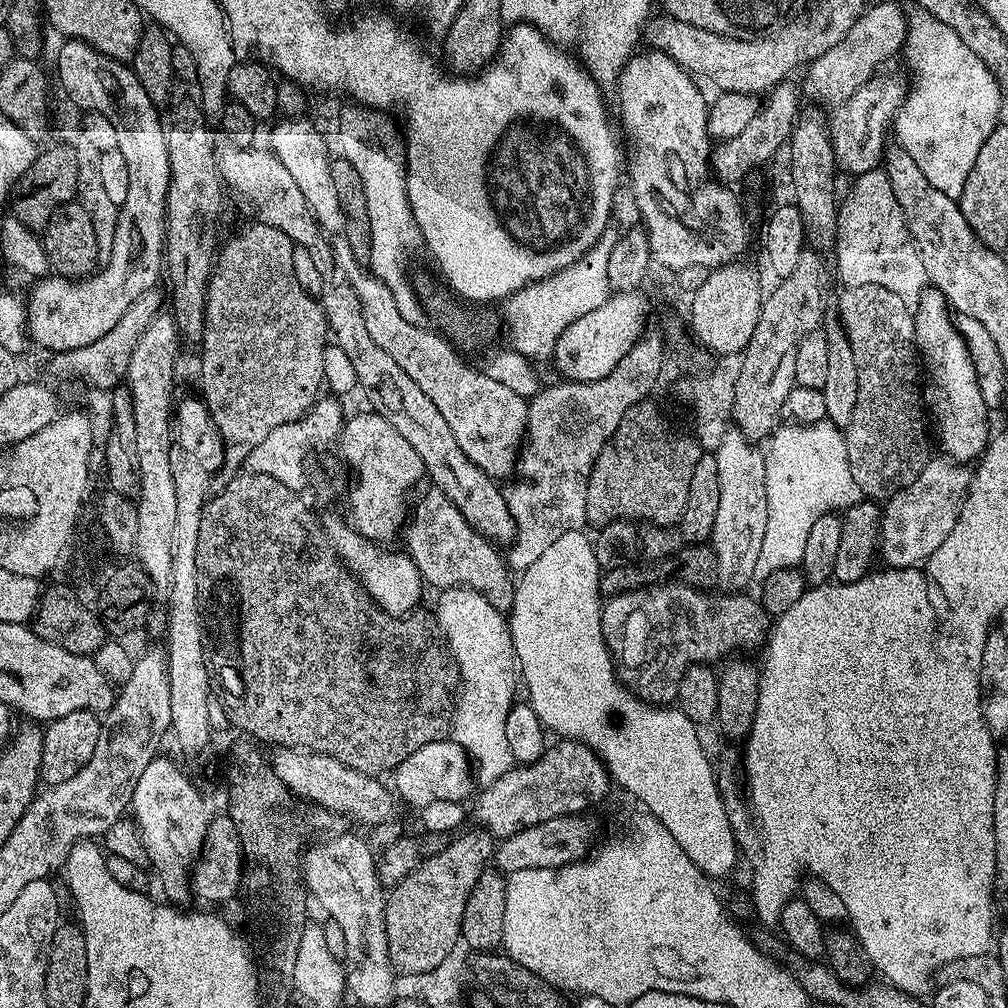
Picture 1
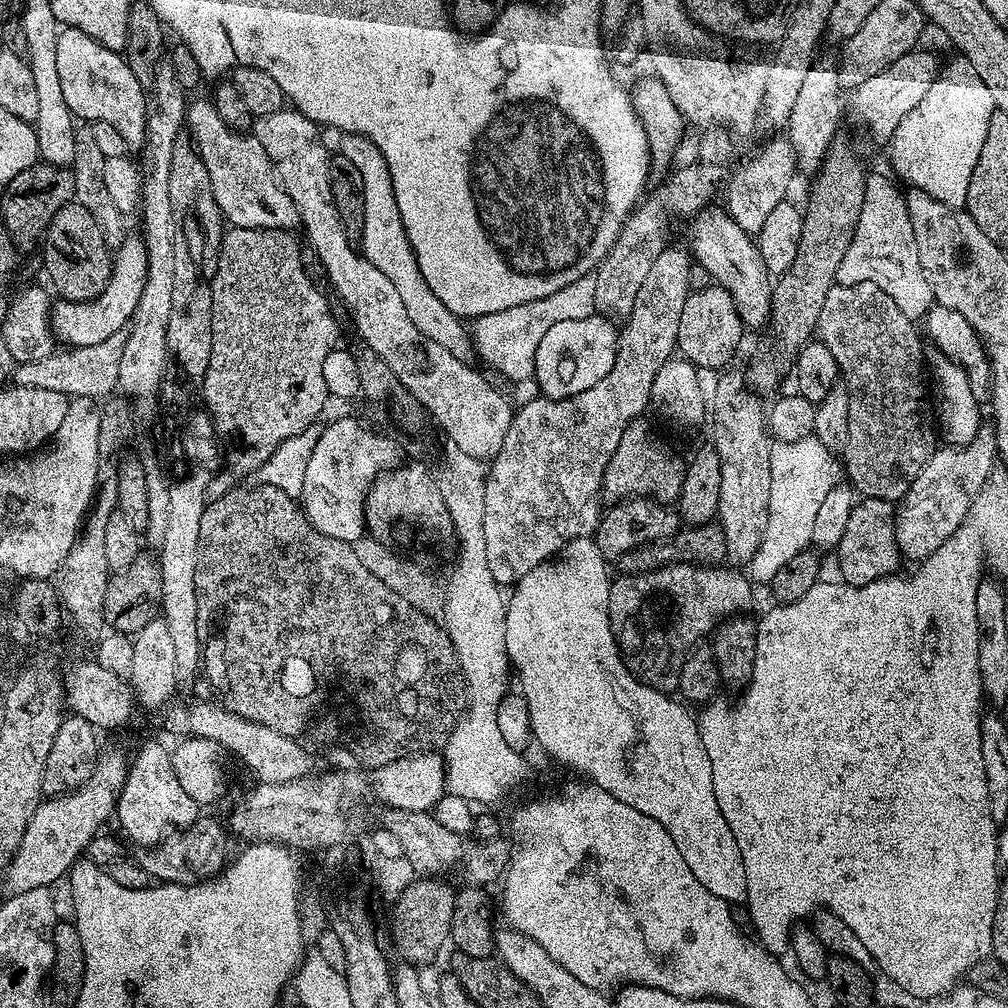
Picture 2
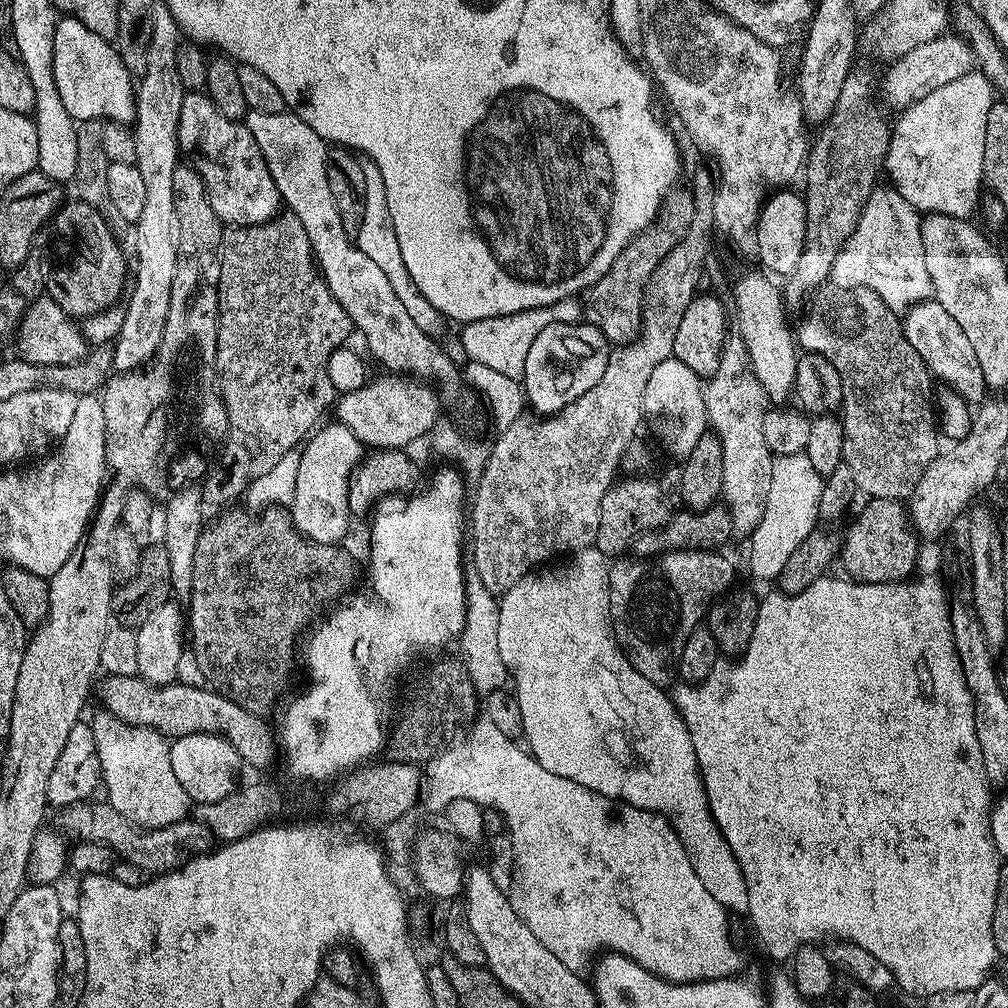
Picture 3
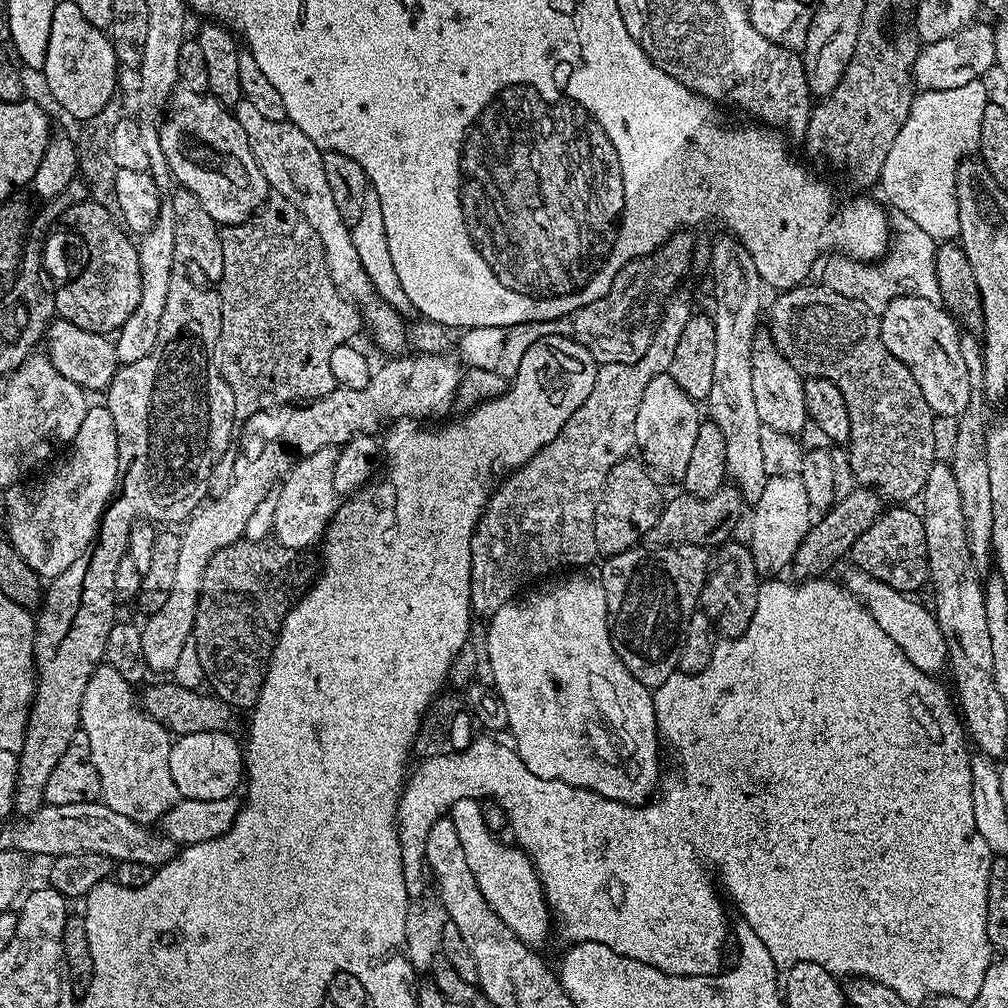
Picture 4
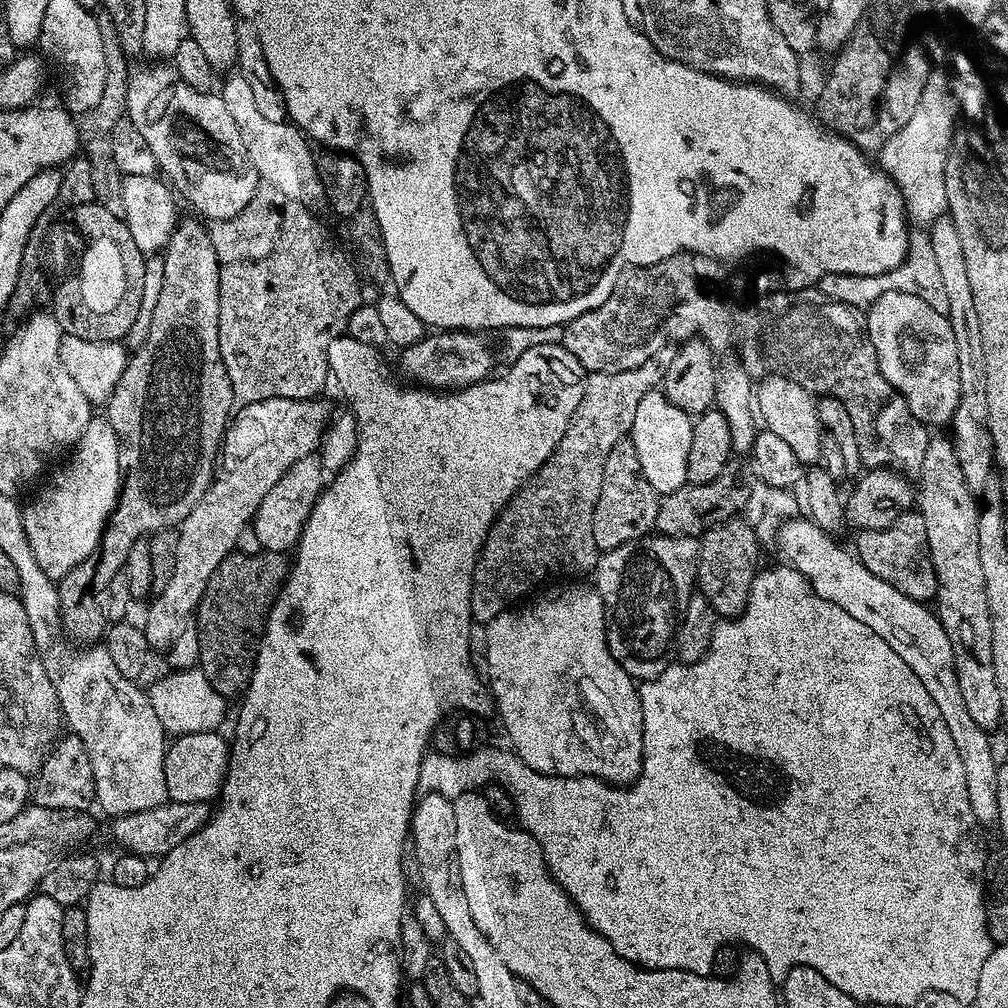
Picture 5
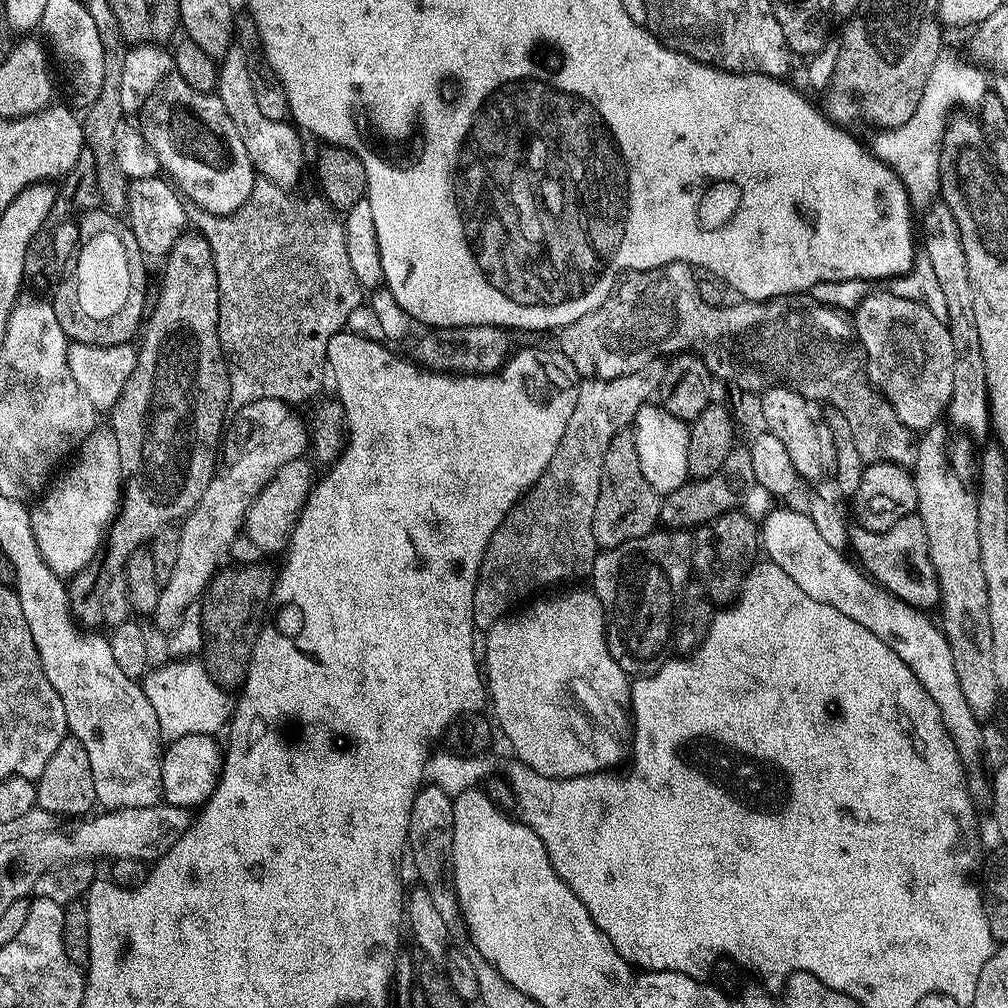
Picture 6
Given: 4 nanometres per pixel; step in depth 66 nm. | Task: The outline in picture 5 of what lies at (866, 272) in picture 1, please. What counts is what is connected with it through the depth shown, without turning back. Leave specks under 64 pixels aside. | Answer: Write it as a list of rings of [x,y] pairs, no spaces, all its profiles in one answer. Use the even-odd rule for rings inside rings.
[[[912,230],[908,234],[908,252],[904,255],[903,262],[894,270],[884,272],[881,276],[840,276],[830,274],[823,276],[818,285],[821,297],[838,300],[847,304],[849,308],[857,310],[867,309],[868,305],[882,294],[887,292],[913,292],[921,296],[934,310],[947,313],[948,306],[946,293],[942,286],[941,275],[938,274],[938,265],[934,258],[934,248],[931,246],[929,233],[924,230]]]

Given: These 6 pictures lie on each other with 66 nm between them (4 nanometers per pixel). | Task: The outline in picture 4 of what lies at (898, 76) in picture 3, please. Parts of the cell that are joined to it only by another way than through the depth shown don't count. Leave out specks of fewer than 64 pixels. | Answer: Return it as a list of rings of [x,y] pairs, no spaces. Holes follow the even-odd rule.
[[[981,22],[967,24],[949,36],[943,36],[938,42],[924,44],[922,51],[916,55],[912,67],[914,84],[920,90],[954,90],[970,82],[984,78],[988,71],[993,71],[996,63],[993,29]]]

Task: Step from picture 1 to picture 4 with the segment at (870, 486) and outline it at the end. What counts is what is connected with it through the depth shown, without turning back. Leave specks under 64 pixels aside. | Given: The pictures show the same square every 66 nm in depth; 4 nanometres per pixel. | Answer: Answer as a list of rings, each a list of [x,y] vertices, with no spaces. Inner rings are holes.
[[[797,286],[779,293],[780,296],[772,304],[772,309],[767,309],[768,328],[772,341],[776,343],[776,348],[790,362],[790,366],[797,368],[805,377],[821,376],[830,382],[834,382],[838,386],[838,390],[842,390],[842,398],[846,398],[846,410],[850,410],[850,438],[846,445],[850,466],[853,470],[853,478],[857,485],[872,488],[875,492],[880,493],[881,497],[888,502],[912,502],[912,500],[921,495],[926,486],[926,478],[930,478],[930,470],[933,464],[937,463],[936,456],[936,424],[934,414],[930,410],[930,406],[926,402],[926,398],[922,398],[922,390],[918,386],[918,382],[914,382],[914,374],[910,374],[910,370],[898,358],[894,358],[894,354],[890,354],[890,350],[886,350],[886,346],[880,337],[880,318],[879,315],[869,305],[863,304],[861,300],[854,298],[846,298],[842,294],[834,294],[834,290],[823,286],[815,286],[816,288],[808,288],[809,286]],[[796,300],[804,300],[796,308]],[[933,420],[933,421],[932,421]]]

